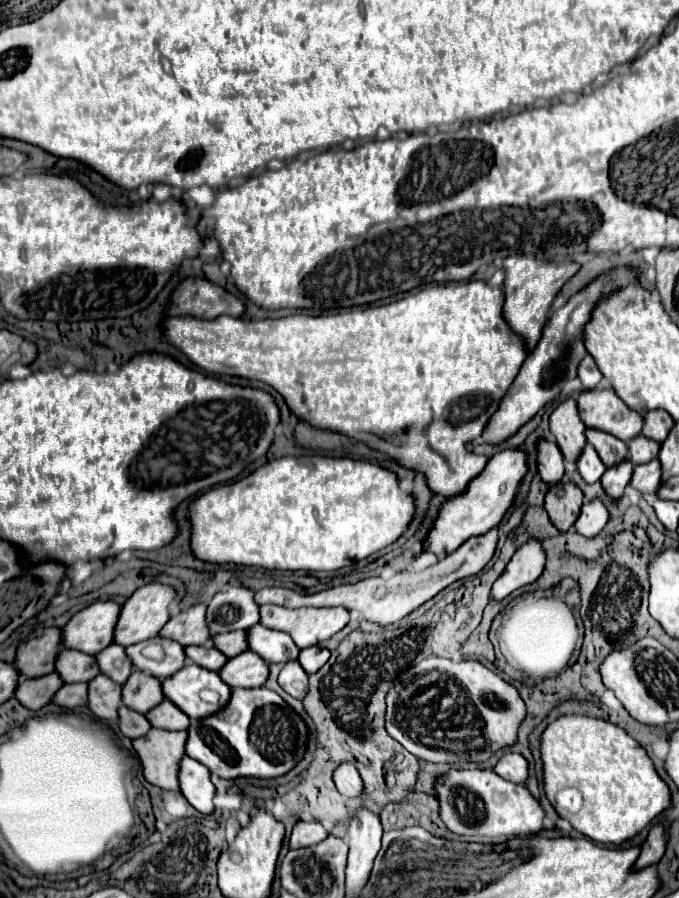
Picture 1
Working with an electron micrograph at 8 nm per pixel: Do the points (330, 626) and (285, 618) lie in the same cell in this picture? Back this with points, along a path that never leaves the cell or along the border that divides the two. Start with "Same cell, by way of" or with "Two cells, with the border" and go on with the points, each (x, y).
Same cell, by way of (306, 621)

